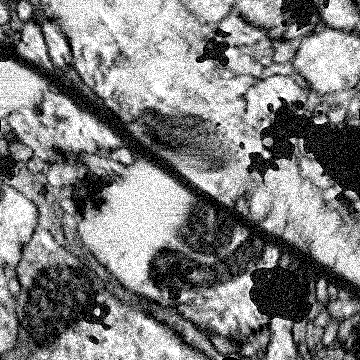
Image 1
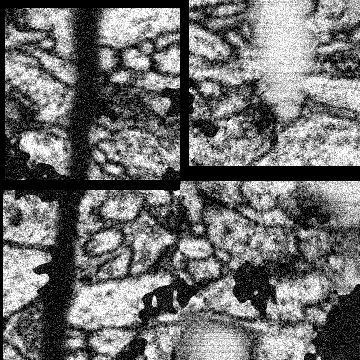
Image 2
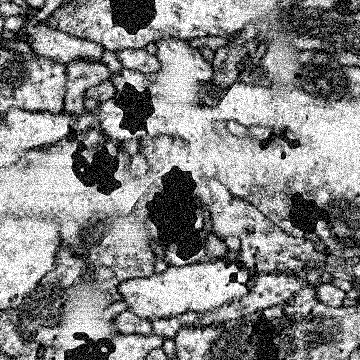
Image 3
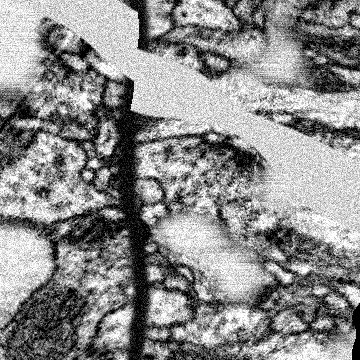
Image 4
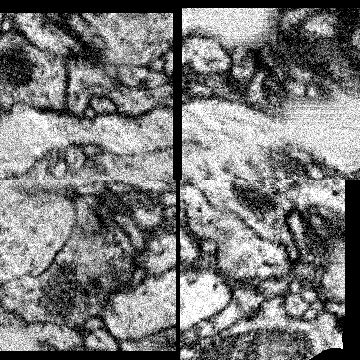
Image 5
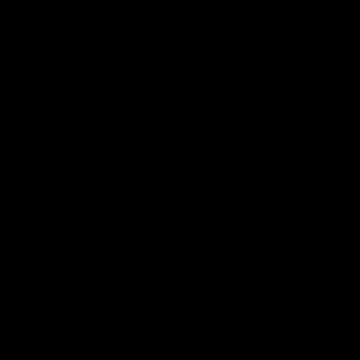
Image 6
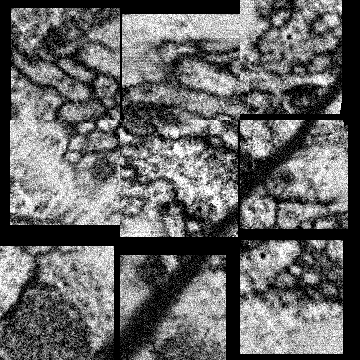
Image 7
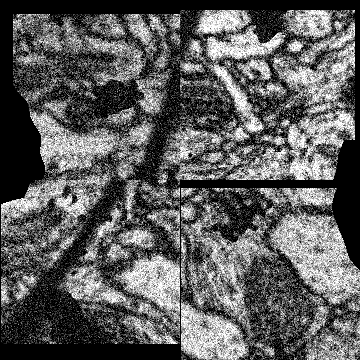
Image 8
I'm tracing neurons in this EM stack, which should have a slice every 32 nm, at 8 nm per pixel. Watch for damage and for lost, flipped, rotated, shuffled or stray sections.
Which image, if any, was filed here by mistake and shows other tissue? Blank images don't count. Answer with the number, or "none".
1

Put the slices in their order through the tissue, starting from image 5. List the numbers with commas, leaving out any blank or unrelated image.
5, 3, 4, 8, 2, 7

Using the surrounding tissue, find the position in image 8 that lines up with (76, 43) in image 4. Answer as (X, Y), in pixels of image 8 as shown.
(301, 25)

